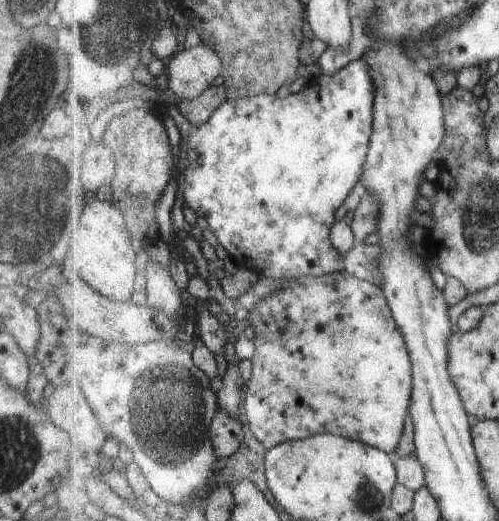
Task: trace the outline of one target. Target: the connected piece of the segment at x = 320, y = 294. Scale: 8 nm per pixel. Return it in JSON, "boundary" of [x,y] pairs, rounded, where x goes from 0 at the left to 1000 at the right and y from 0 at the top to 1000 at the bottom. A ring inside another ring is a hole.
{"boundary":[[[699,520],[657,526],[645,536],[621,530],[603,534],[603,541],[591,536],[575,557],[555,557],[547,568],[525,576],[519,591],[527,607],[519,618],[511,618],[509,626],[515,655],[511,716],[505,731],[493,741],[489,768],[497,808],[507,818],[515,841],[533,852],[541,866],[579,845],[663,829],[663,833],[727,845],[731,852],[790,875],[804,856],[820,798],[820,775],[828,752],[828,699],[812,645],[804,641],[792,618],[792,607],[784,599],[768,553]],[[615,560],[627,576],[635,576],[635,583],[623,580],[615,583]],[[651,737],[655,741],[663,737],[667,752],[663,745],[655,749]],[[611,749],[619,752],[615,772],[599,779],[595,756],[603,760]]]}

